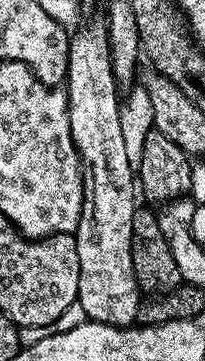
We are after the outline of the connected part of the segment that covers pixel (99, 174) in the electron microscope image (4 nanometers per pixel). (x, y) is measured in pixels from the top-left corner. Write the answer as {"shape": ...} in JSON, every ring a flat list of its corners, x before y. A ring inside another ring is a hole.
{"shape":[[98,25,88,26,82,32,75,31,70,36,69,62,64,77,67,93,67,112,69,130,73,144,77,148,79,164,82,168,82,210,74,233,77,242,76,252,80,261,80,283,78,285,77,303,84,310,89,321,97,324,131,327,137,320,140,310,141,289,135,280,132,266,132,218,138,207,136,191,136,174,132,171,119,120,120,93,119,85,114,79,114,68,110,62,109,41,105,31]]}

